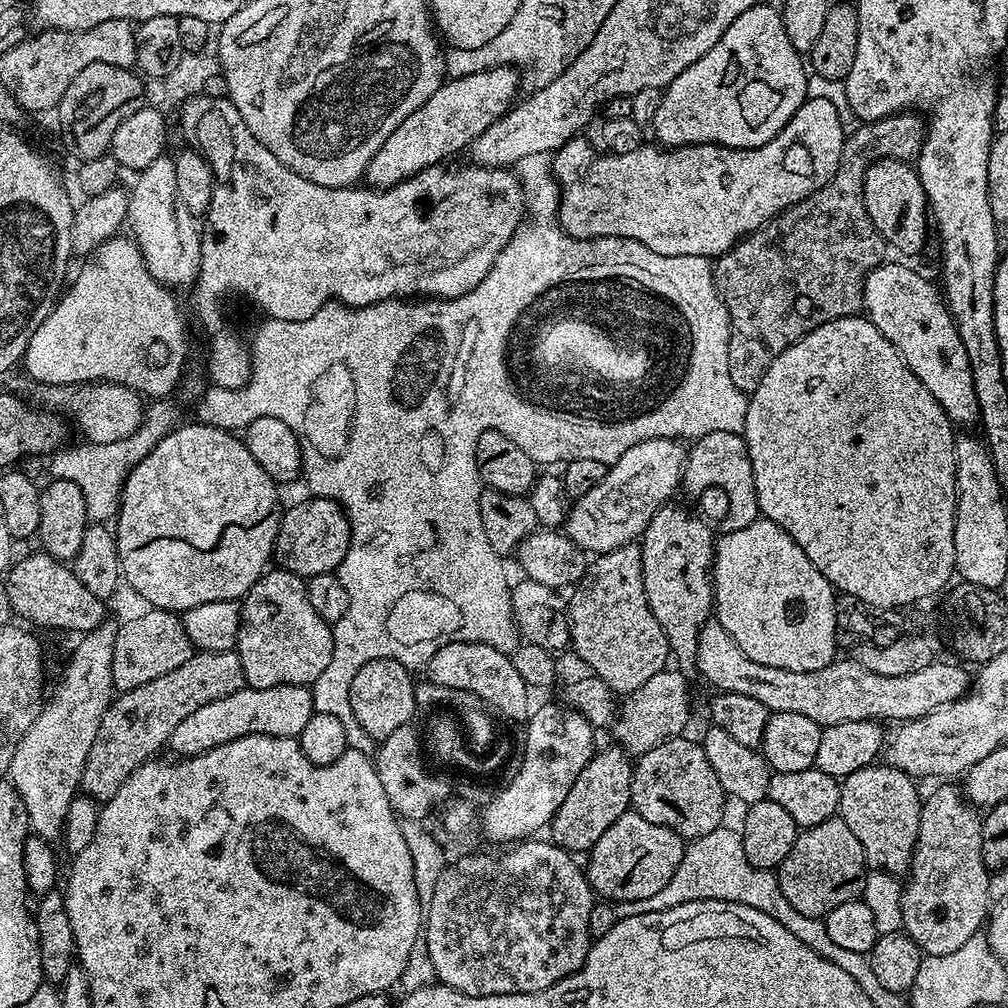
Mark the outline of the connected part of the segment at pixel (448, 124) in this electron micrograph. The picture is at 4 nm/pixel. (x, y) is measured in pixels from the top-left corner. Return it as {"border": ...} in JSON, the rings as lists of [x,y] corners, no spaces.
{"border":[[[512,66],[487,68],[478,74],[445,79],[440,88],[434,90],[410,118],[403,120],[386,142],[382,142],[378,154],[370,158],[363,179],[377,190],[392,188],[422,170],[443,165],[447,161],[444,159],[455,152],[463,153],[482,130],[508,113],[517,99],[516,87],[521,84],[517,69]]]}

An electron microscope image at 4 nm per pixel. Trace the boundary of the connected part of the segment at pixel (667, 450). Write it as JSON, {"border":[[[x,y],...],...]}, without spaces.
{"border":[[[654,438],[638,442],[638,446],[630,446],[630,450],[626,450],[626,454],[622,454],[622,458],[615,460],[605,471],[602,482],[598,482],[594,490],[586,490],[586,494],[575,497],[574,503],[568,509],[568,518],[562,525],[563,531],[586,554],[613,552],[623,544],[639,541],[656,511],[665,507],[666,502],[671,501],[668,499],[675,494],[676,488],[678,492],[681,487],[685,459],[685,445],[677,439]]]}

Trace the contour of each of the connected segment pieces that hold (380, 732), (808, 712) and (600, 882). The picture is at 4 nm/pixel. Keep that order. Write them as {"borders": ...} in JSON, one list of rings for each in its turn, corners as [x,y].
{"borders":[[[[376,658],[366,662],[348,687],[350,710],[354,710],[354,718],[358,718],[358,726],[370,734],[377,742],[384,740],[398,726],[412,724],[412,715],[418,712],[416,706],[416,684],[412,680],[413,673],[405,668],[402,662],[390,658]]],[[[715,618],[708,619],[702,626],[694,668],[720,692],[747,694],[749,698],[762,702],[769,713],[803,714],[805,718],[811,718],[824,728],[851,720],[905,722],[922,718],[923,715],[962,698],[970,687],[970,672],[968,676],[966,669],[959,668],[956,664],[940,662],[917,670],[915,674],[901,674],[898,678],[862,670],[862,666],[858,666],[858,662],[850,658],[837,658],[830,666],[809,672],[762,666],[762,662],[754,662],[754,658],[746,658],[746,654],[742,654],[738,642],[734,642],[734,638],[726,634],[720,621]]],[[[629,810],[598,838],[598,842],[587,853],[586,875],[588,885],[597,897],[608,902],[627,902],[650,898],[674,878],[674,870],[684,857],[685,837],[679,836],[666,826],[646,822],[635,810]]]]}

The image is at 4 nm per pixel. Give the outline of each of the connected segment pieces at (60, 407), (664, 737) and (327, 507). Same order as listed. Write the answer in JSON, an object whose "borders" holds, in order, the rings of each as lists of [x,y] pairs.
{"borders":[[[[33,380],[27,383],[22,390],[34,404],[46,410],[70,414],[84,434],[83,439],[92,444],[105,445],[108,442],[116,442],[121,438],[129,437],[144,420],[146,404],[141,393],[124,384],[89,382],[65,385],[44,384]]],[[[665,670],[654,674],[650,682],[642,682],[638,690],[623,697],[622,707],[614,720],[615,743],[623,748],[629,757],[638,757],[662,742],[679,737],[683,733],[680,731],[687,726],[688,711],[692,708],[688,701],[688,684],[684,681],[685,673],[675,671]]],[[[321,496],[307,499],[281,515],[274,549],[274,560],[279,567],[305,578],[335,572],[346,556],[352,533],[348,516],[336,501]]]]}

